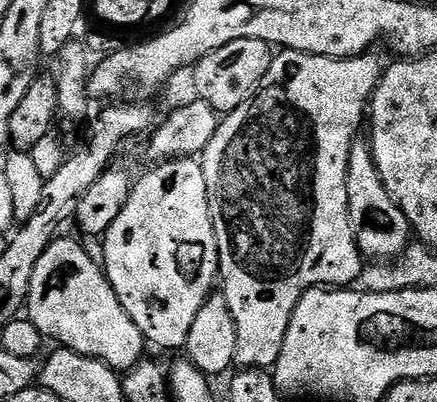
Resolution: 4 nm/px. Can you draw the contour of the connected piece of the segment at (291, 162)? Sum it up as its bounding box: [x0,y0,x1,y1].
[199,49,383,370]

